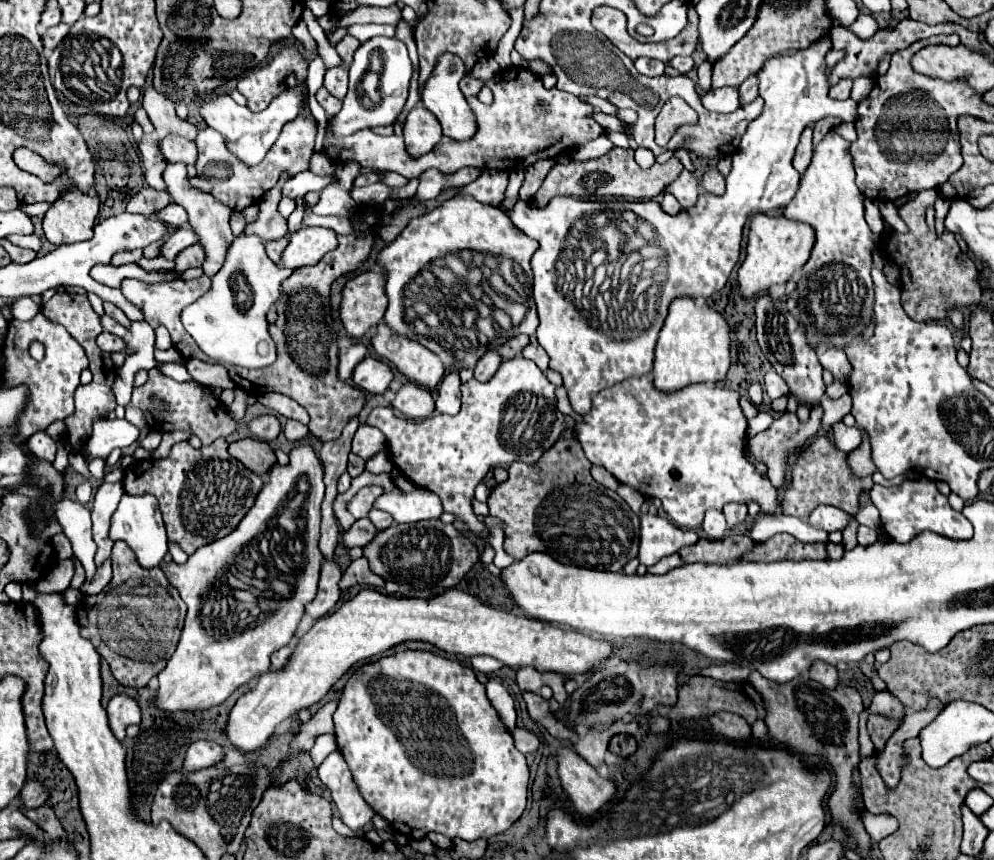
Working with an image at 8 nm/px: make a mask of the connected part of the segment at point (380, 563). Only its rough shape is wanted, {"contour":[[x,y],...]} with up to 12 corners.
{"contour":[[391,525],[363,549],[371,571],[449,589],[479,561],[453,525]]}

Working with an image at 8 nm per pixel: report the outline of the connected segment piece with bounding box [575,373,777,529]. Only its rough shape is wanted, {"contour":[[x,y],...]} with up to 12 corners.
{"contour":[[649,373],[575,423],[593,465],[679,527],[777,489],[737,391]]}

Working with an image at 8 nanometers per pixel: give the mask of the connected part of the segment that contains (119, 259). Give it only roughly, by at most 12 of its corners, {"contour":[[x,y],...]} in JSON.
{"contour":[[123,251],[115,253],[111,265],[135,263],[143,257],[143,251]]}

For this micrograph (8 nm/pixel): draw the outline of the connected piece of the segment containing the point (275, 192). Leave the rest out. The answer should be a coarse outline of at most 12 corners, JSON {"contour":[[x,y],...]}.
{"contour":[[285,179],[259,201],[259,217],[245,233],[263,241],[287,235],[287,219],[277,211]]}

